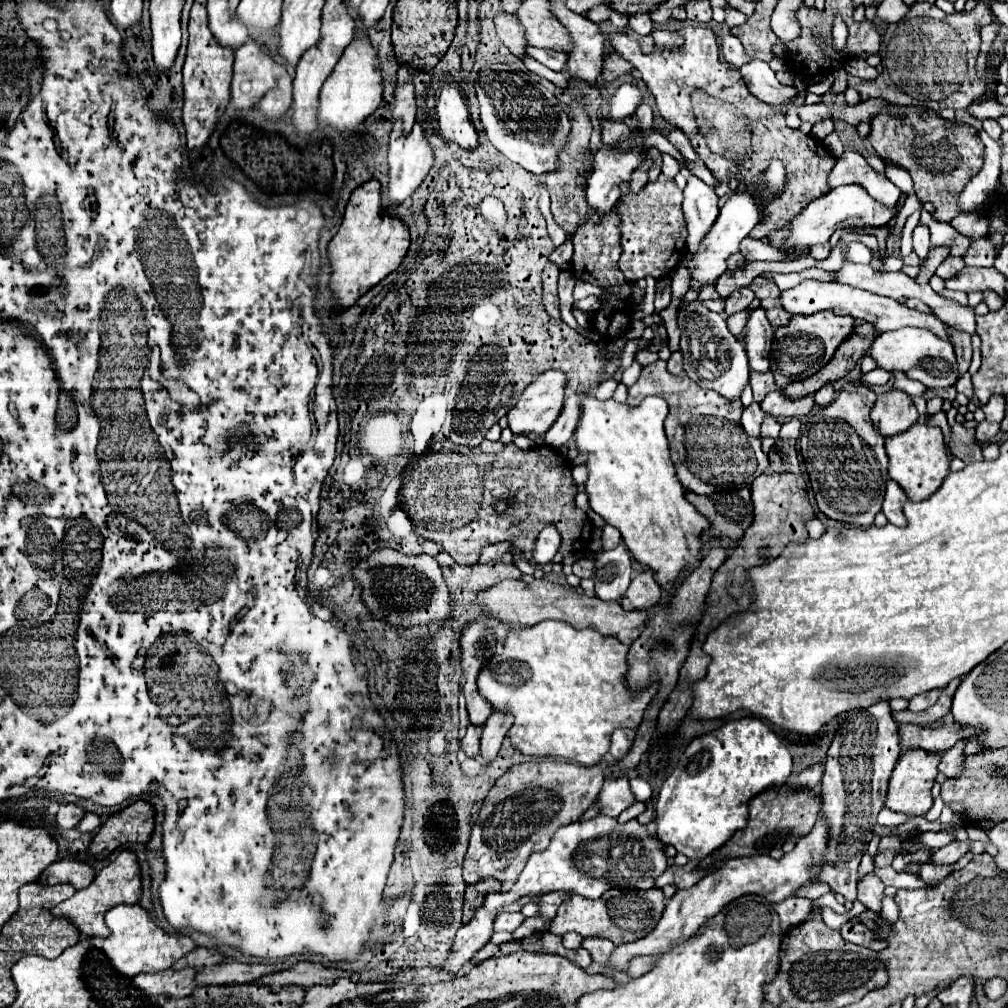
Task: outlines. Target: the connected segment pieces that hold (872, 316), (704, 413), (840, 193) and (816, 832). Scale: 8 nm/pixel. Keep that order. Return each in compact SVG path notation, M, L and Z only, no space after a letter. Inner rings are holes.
M802 281L798 287L782 293L782 307L792 315L812 315L816 311L832 311L836 315L850 315L858 321L866 321L866 323L874 325L878 331L894 331L894 329L902 329L902 327L928 327L942 339L950 339L944 323L940 323L940 319L936 319L934 315L926 315L926 313L908 309L906 305L900 305L894 299L880 297L870 291L862 291L862 289L856 289L850 285L840 285L840 283Z
M658 359L642 367L640 379L628 389L628 405L636 407L648 395L666 399L670 415L666 417L666 435L670 441L672 463L686 491L712 495L732 487L748 487L768 467L768 457L760 449L760 439L752 439L740 427L742 403L724 403L716 391L698 387L686 375L670 375L666 361Z
M842 185L842 187L836 187L832 189L830 193L826 193L824 197L820 199L814 199L806 209L804 213L800 213L788 229L778 229L778 231L772 231L766 239L768 243L776 245L776 247L790 247L790 245L804 245L804 247L812 247L812 245L818 245L818 243L826 243L830 239L830 235L840 229L840 227L864 227L864 225L872 225L872 227L882 227L886 225L888 221L892 221L898 211L902 207L902 201L898 201L894 207L886 207L882 203L878 203L876 199L872 199L868 195L868 191L864 191L864 187L860 185Z
M818 817L814 829L806 837L802 837L798 841L798 845L794 847L794 851L786 853L780 861L772 859L770 855L763 854L728 859L722 867L718 867L716 871L712 871L710 875L700 879L694 887L678 891L666 903L664 915L662 915L658 927L650 935L634 941L634 943L618 945L612 951L612 955L610 955L608 967L616 969L616 971L626 971L628 965L630 965L630 959L634 959L638 955L664 955L664 953L668 953L672 947L688 941L708 919L712 919L730 901L734 901L734 899L738 899L742 895L760 895L760 897L764 897L770 903L778 903L778 901L784 901L784 899L792 897L792 893L798 887L814 883L812 879L814 879L814 875L818 871L810 869L810 865L820 859L820 855L824 853L826 843L828 843L828 829L824 827L824 819Z

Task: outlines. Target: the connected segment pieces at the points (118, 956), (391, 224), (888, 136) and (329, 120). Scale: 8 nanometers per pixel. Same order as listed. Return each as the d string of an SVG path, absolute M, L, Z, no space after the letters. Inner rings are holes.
M140 903L116 905L106 913L106 925L110 927L112 935L104 939L102 949L110 959L110 963L126 977L134 977L138 973L148 973L148 971L170 969L180 957L184 957L196 947L196 943L190 937L168 935L164 929L160 929Z
M376 179L356 187L350 195L344 221L328 245L328 257L332 263L330 289L336 303L346 309L354 305L368 289L378 285L388 273L396 271L410 247L410 231L398 219L382 211L380 205L380 183Z
M904 107L904 111L906 117L892 117L890 113L876 115L870 123L870 143L882 159L904 167L912 175L916 197L920 201L930 201L936 207L934 219L950 223L964 213L958 205L958 197L984 165L984 143L970 125L958 127L936 113L922 113L916 107Z
M368 35L354 37L352 43L344 49L330 77L324 81L320 93L318 123L354 131L362 123L362 119L366 119L380 105L380 101L382 101L382 71L378 51L372 47Z

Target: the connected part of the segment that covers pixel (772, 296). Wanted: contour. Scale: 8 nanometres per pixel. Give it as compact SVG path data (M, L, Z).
M756 277L750 285L748 285L752 291L754 291L754 295L762 301L762 307L772 307L772 305L776 305L778 303L778 299L780 299L780 289L776 287L776 283L772 281L772 279L766 279L766 277Z

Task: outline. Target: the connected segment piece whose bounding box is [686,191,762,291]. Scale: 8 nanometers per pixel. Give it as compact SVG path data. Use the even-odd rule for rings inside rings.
M738 191L728 197L728 201L720 207L718 219L714 221L710 231L700 241L700 247L694 253L688 253L688 257L686 257L686 269L690 273L690 289L702 291L704 287L714 285L720 279L720 275L728 269L726 259L740 251L740 241L744 237L748 237L748 233L760 223L760 219L762 219L760 211L762 211L762 205L760 205L760 201L756 201L754 193Z

